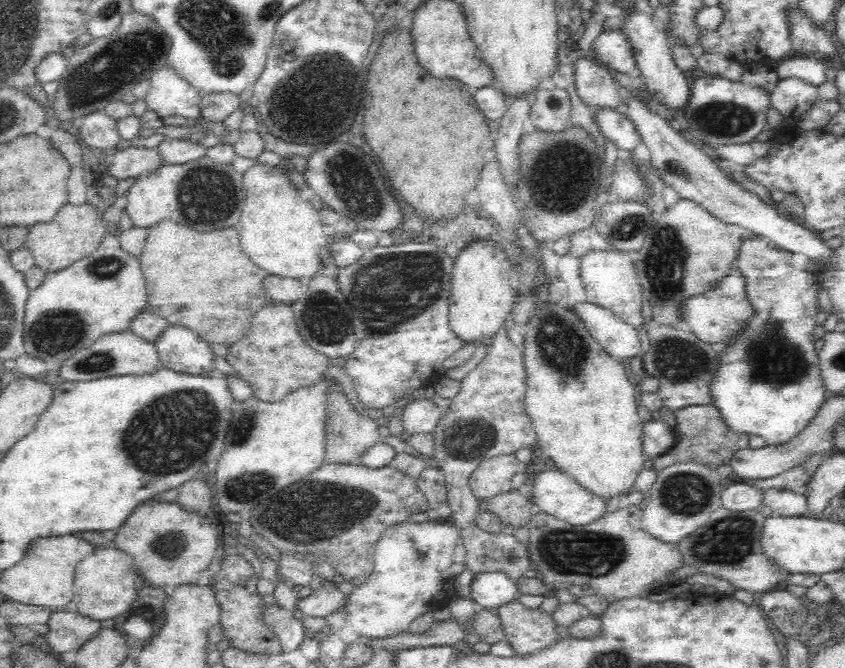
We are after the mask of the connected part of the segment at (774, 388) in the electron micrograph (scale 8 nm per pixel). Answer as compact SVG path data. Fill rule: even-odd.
M762 237L741 243L737 264L746 275L746 291L756 307L756 316L749 329L724 349L720 376L712 384L712 395L716 397L714 405L720 409L721 418L732 430L749 436L761 436L766 446L784 446L810 428L822 404L827 402L817 352L810 334L821 309L818 299L821 288L819 274L799 271L792 266L788 251L770 247L768 240Z

